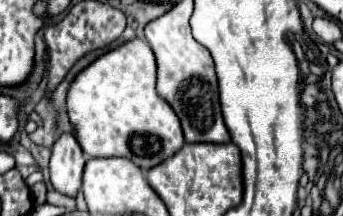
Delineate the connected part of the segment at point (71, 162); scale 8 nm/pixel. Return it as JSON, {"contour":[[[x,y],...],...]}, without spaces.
{"contour":[[[61,134],[53,144],[53,154],[49,162],[51,184],[57,192],[75,198],[81,190],[81,174],[87,158],[79,144],[75,144],[75,136]]]}

